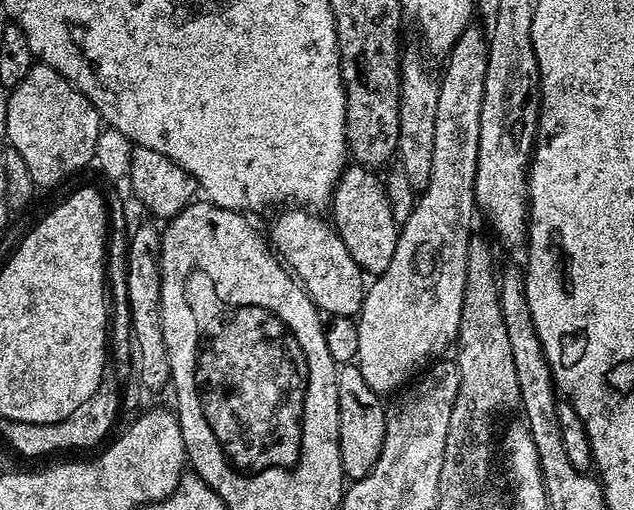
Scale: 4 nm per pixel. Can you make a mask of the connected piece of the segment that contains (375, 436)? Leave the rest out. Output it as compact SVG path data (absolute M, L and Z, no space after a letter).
M356 363L342 365L337 370L337 398L339 399L339 455L341 466L350 482L363 479L375 467L383 451L385 438L386 402L382 394L367 387L361 367Z

